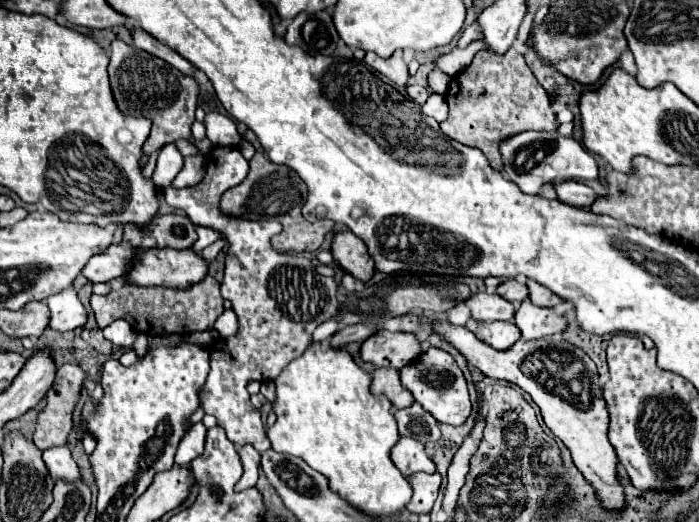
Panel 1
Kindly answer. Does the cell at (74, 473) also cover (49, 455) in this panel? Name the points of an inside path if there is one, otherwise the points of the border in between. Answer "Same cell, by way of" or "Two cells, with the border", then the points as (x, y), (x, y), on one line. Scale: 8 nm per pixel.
Same cell, by way of (65, 462)

